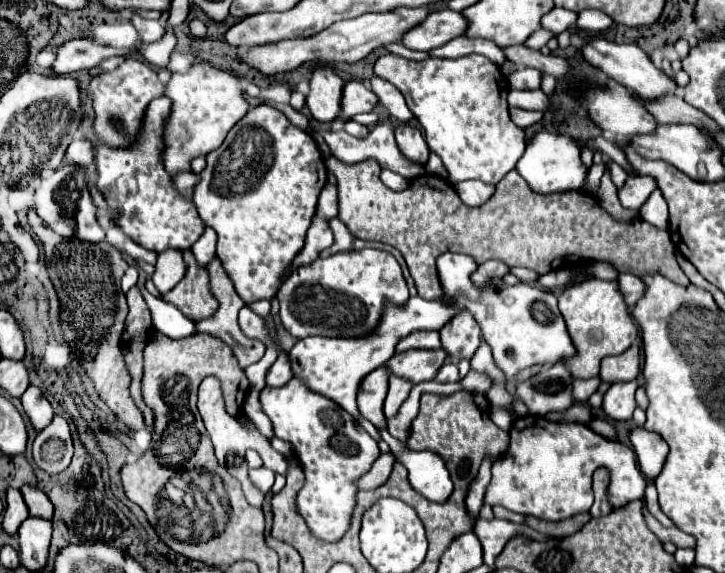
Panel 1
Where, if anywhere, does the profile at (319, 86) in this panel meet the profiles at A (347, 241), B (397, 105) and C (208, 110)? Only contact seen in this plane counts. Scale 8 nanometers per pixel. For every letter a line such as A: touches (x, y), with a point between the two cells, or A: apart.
A: apart
B: apart
C: apart

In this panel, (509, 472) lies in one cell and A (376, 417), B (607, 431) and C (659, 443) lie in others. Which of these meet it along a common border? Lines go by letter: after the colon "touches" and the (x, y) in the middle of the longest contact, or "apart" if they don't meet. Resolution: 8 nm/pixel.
A: apart
B: touches (600, 434)
C: touches (638, 462)

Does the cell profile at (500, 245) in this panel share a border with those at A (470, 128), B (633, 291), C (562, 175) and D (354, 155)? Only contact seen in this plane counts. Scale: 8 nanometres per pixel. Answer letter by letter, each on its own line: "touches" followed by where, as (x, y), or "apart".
A: touches (504, 175)
B: touches (631, 273)
C: touches (538, 191)
D: touches (357, 161)

